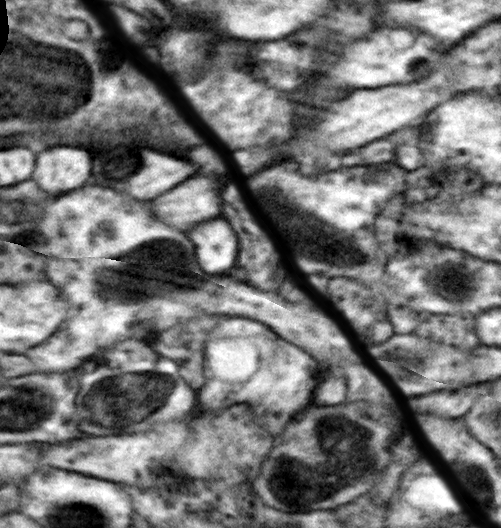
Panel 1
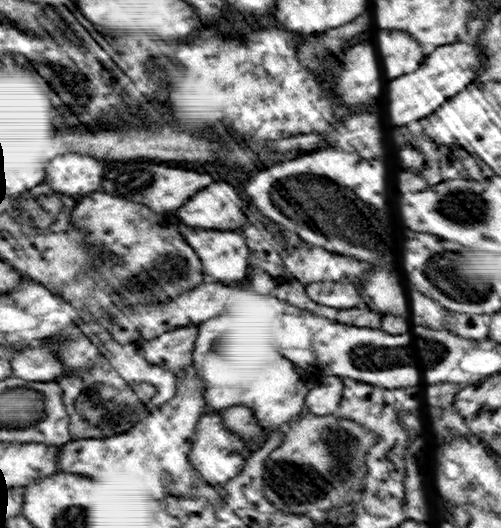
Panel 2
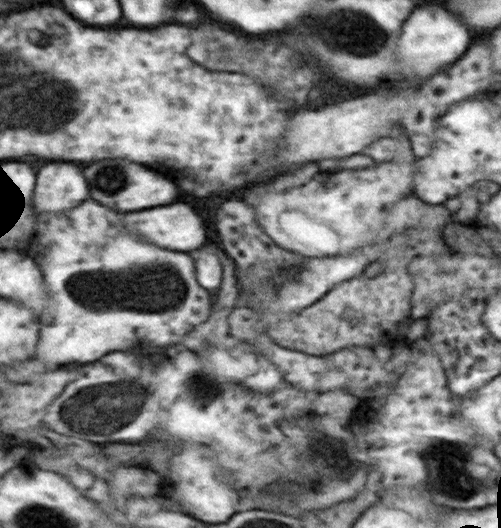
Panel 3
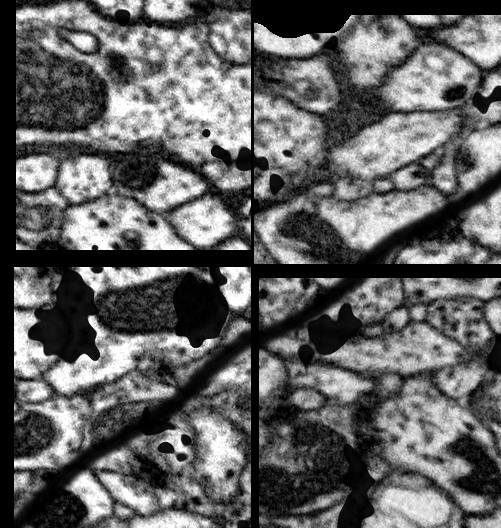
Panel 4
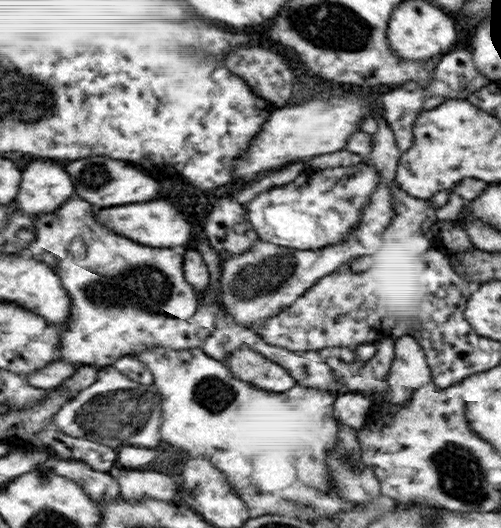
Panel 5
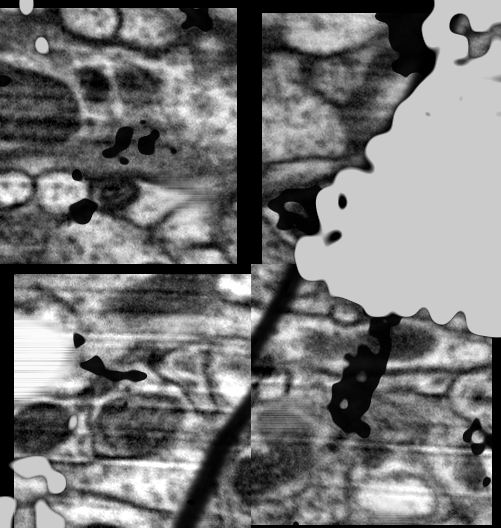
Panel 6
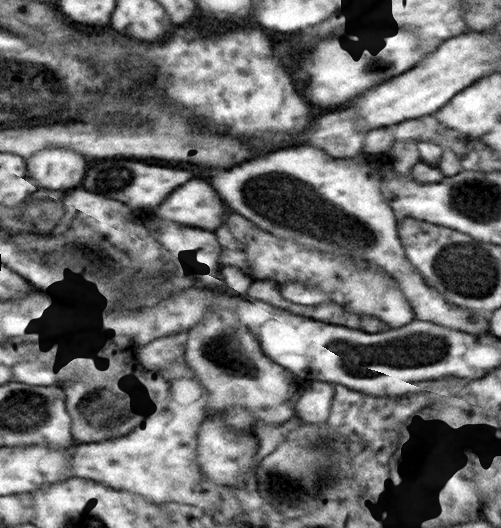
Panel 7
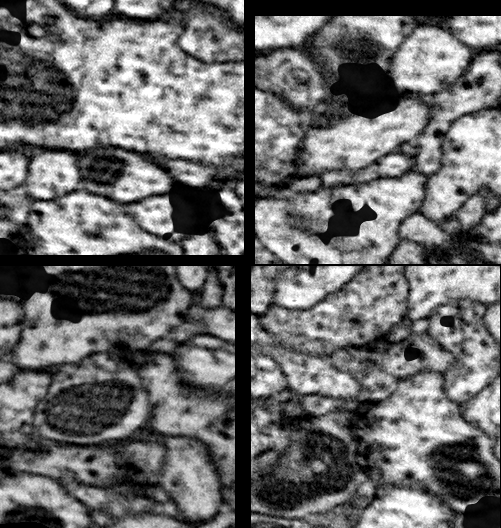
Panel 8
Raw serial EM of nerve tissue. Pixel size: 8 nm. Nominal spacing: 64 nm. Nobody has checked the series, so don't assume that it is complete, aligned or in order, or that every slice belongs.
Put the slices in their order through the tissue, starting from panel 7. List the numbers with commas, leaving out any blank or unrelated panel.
7, 2, 6, 1, 4, 8, 3, 5

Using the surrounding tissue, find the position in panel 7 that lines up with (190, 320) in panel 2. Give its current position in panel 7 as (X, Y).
(181, 326)

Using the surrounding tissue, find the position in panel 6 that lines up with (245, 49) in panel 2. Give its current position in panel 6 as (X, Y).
(229, 66)

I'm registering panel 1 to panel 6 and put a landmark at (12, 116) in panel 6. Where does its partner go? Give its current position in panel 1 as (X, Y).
(22, 91)

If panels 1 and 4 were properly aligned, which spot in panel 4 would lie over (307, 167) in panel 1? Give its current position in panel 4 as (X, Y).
(343, 189)

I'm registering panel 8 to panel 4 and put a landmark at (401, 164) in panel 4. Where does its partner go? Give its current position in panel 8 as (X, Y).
(390, 150)

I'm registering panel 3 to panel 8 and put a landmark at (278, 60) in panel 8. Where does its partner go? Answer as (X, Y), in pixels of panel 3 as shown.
(274, 44)

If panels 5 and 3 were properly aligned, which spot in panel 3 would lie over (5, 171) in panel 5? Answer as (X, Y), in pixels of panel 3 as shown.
(20, 176)

